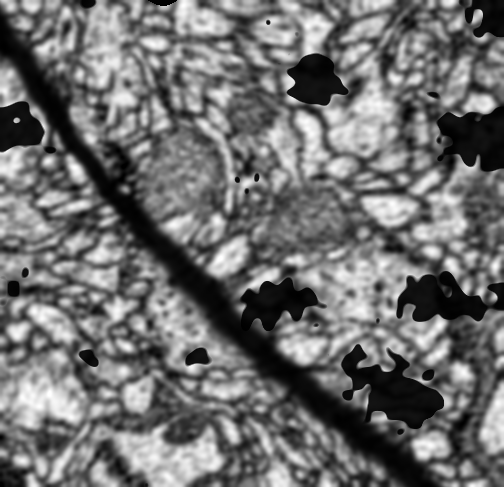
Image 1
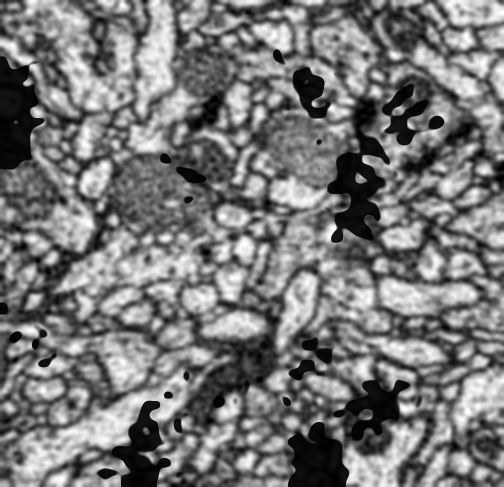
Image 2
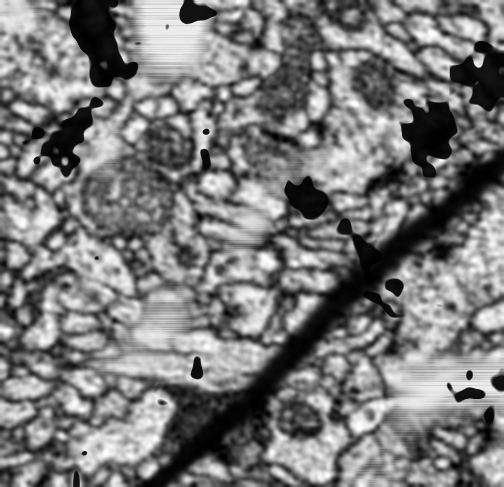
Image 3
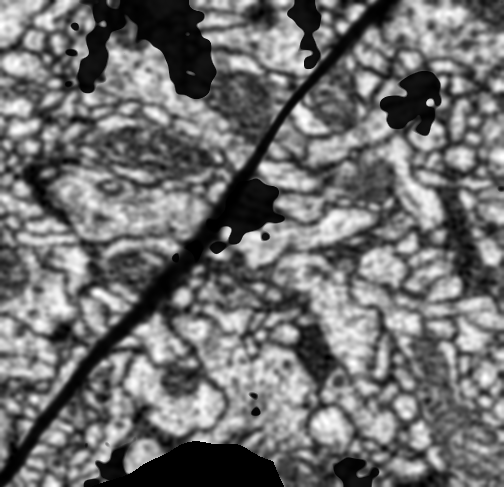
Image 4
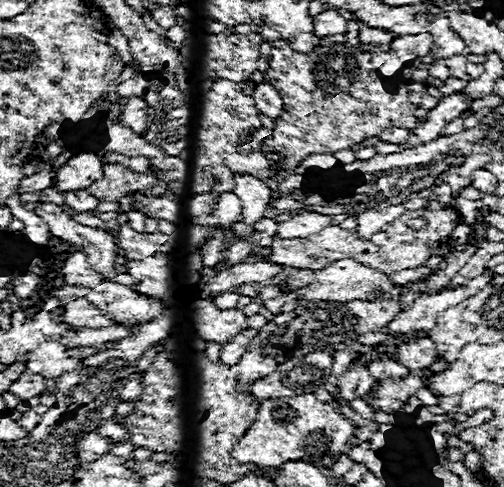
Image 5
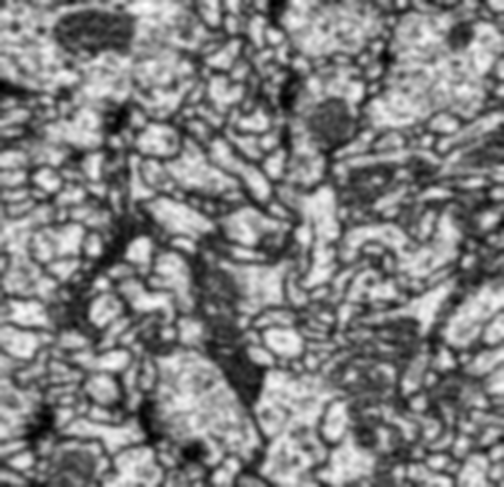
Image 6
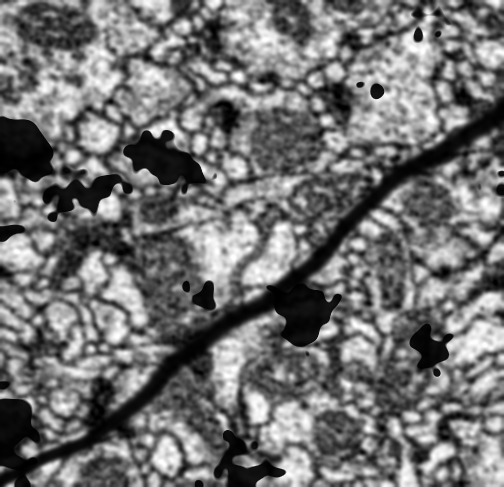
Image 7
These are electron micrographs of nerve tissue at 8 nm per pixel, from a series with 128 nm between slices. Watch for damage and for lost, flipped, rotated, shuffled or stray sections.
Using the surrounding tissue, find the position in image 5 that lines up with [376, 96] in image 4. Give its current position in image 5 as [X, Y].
[125, 134]

